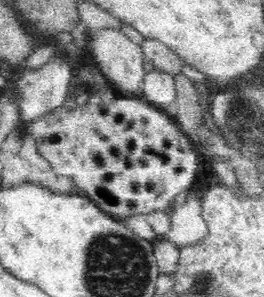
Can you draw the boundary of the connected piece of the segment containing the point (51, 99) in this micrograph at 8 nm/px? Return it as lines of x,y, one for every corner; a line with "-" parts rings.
55,56
38,69
23,67
16,87
21,121
42,119
50,111
63,106
68,91
75,88
74,77
68,56

